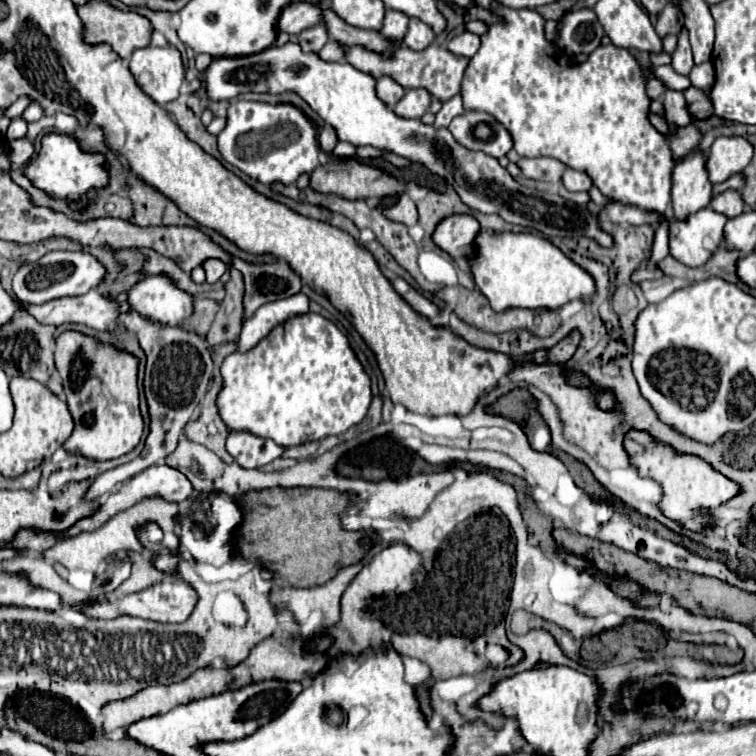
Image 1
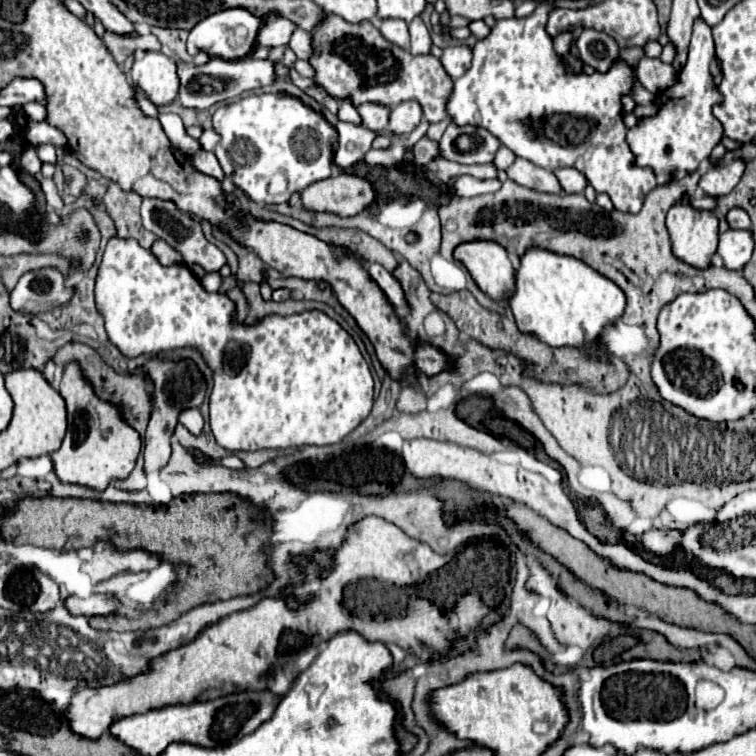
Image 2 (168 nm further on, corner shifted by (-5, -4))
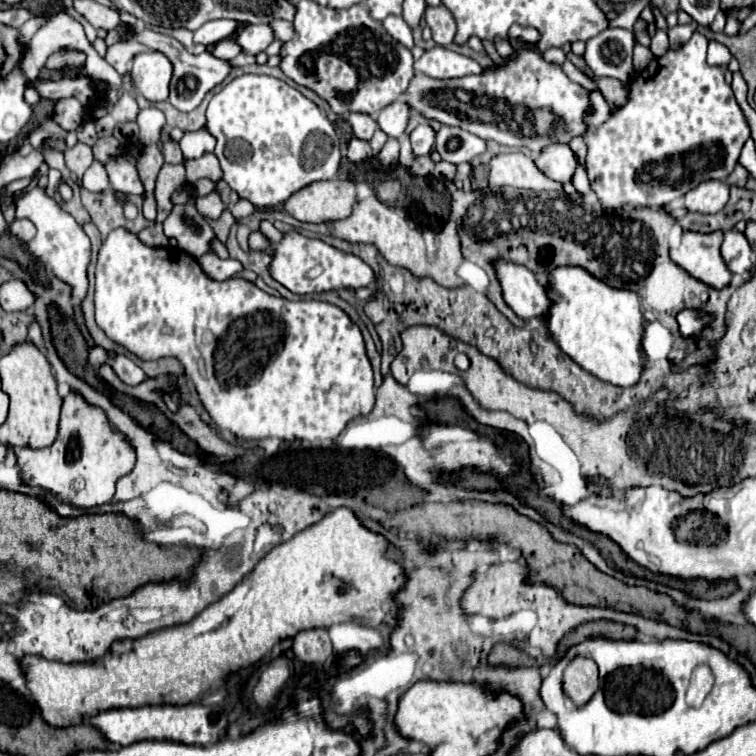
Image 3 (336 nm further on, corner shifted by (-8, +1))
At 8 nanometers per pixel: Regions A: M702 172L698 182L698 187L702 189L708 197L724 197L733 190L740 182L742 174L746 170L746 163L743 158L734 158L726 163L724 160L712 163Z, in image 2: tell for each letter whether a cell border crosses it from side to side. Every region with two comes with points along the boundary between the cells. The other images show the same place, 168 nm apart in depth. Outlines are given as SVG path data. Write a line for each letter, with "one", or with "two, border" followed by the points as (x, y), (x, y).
A: one

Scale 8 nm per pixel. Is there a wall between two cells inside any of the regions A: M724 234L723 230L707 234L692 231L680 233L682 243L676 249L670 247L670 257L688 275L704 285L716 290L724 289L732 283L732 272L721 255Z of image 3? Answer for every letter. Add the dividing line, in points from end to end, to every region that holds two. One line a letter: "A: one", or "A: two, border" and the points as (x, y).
A: one

